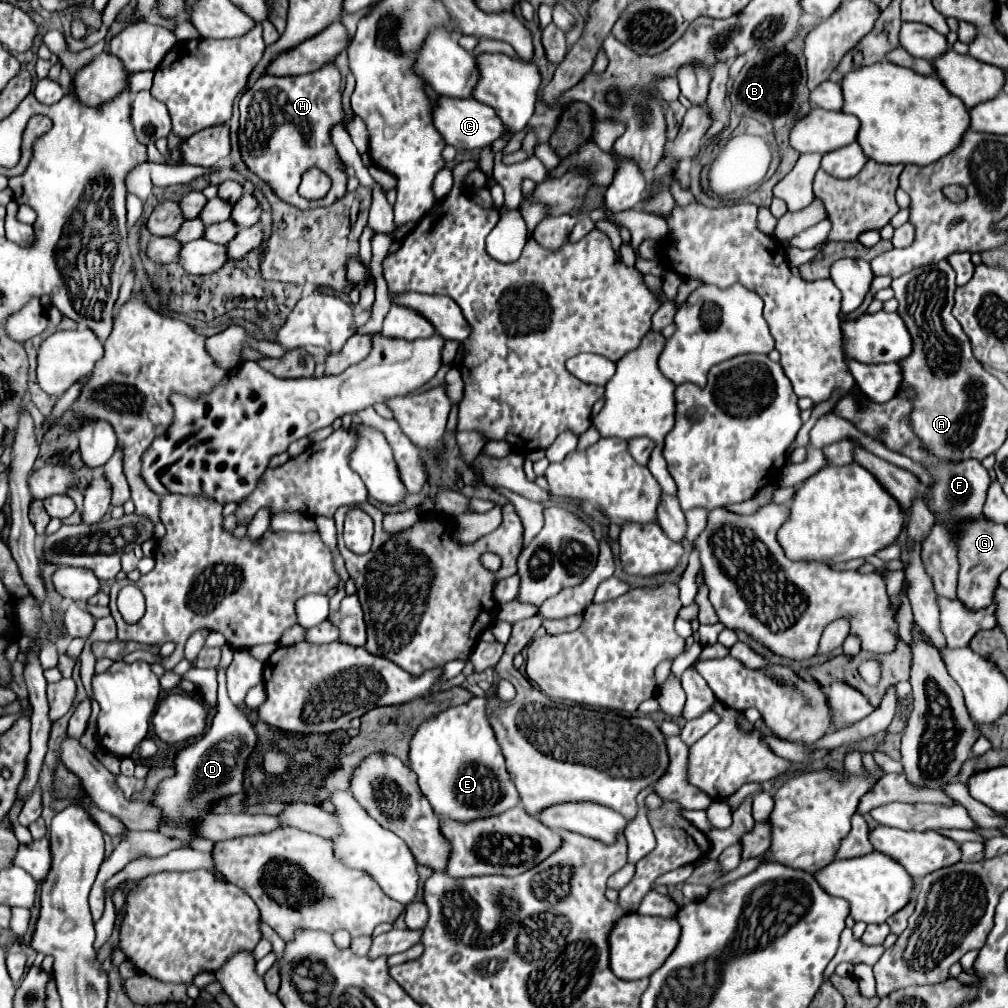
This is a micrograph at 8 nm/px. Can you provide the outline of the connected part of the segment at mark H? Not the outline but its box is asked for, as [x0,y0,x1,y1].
[238,63,346,209]

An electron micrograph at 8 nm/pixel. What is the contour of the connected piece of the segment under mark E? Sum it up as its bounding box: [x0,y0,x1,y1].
[408,697,520,823]

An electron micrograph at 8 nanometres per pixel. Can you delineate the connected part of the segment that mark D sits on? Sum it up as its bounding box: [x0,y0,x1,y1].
[152,693,256,839]

